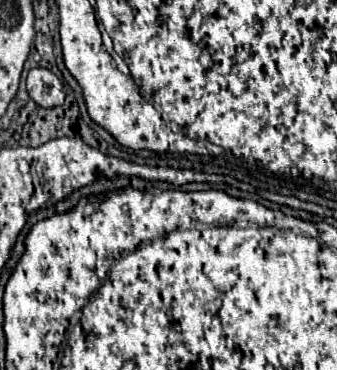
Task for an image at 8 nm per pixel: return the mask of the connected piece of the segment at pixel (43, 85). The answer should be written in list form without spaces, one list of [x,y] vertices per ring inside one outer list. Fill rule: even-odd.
[[[32,68],[28,72],[28,94],[42,108],[54,108],[64,104],[64,86],[62,82],[46,68]]]

